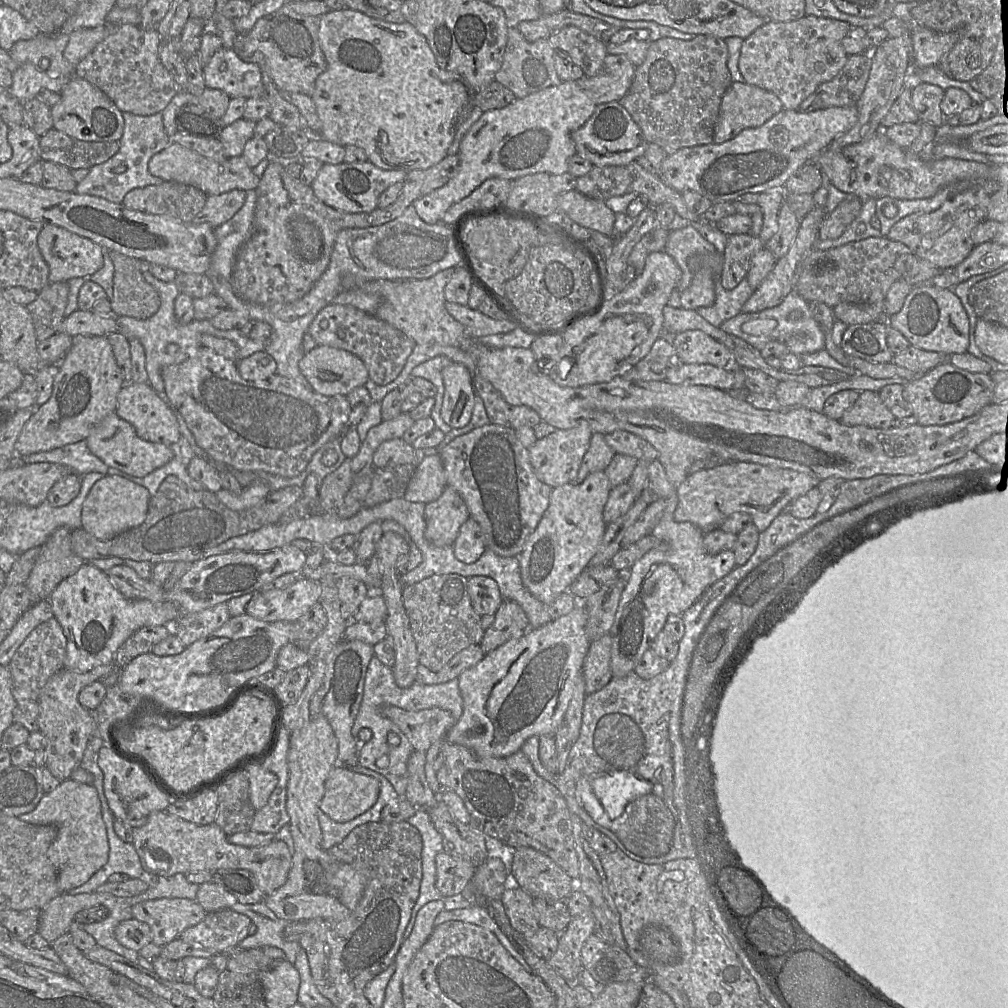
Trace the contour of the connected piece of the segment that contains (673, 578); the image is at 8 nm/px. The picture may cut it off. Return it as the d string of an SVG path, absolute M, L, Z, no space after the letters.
M659 460L648 465L648 487L653 497L666 501L662 518L653 529L651 535L669 544L669 550L651 550L641 557L626 573L626 584L618 604L613 625L609 631L611 645L611 670L613 677L624 677L634 672L650 643L660 633L670 615L681 616L712 584L723 578L735 567L735 555L732 550L718 554L709 554L703 545L704 533L691 522L676 522L673 517L678 503L676 485L672 484Z

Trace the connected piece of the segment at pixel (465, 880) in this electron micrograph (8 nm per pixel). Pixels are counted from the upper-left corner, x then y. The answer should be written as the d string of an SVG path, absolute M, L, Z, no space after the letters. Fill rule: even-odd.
M444 851L437 854L435 864L436 888L443 898L462 893L477 869L468 858Z

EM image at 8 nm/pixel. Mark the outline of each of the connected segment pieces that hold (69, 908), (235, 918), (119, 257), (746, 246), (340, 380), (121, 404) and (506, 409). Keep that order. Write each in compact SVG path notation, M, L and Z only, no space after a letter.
M97 892L76 895L61 893L41 909L38 933L51 944L60 936L70 932L79 911L96 905L103 905L110 910L116 899L117 897L112 894Z
M231 909L207 913L198 924L185 929L179 939L219 953L230 953L248 935L251 919Z
M108 251L114 265L113 315L147 319L160 307L158 291L144 278L137 259L118 251Z
M750 233L728 236L720 274L723 288L732 290L747 277L752 257L764 246L759 236Z
M325 345L306 352L299 369L311 388L324 396L346 396L369 379L368 370L359 357Z
M125 382L118 393L115 412L129 422L144 440L171 446L182 437L174 413L149 383Z
M480 374L473 376L475 392L482 399L490 423L517 429L521 426L534 428L541 418L533 409L523 405L511 405L498 390Z

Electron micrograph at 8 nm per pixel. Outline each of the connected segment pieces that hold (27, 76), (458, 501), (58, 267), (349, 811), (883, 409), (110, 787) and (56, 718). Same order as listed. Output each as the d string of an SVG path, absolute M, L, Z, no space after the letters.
M23 64L13 73L9 91L21 102L35 98L42 90L61 92L72 76L51 77L32 64Z
M446 486L437 500L425 504L425 538L437 547L453 546L460 527L469 517L462 497Z
M45 223L37 237L39 250L49 266L49 281L68 282L76 277L88 277L102 268L104 248L86 237L75 234L65 228Z
M337 764L325 781L319 809L333 821L345 823L369 810L379 792L378 780Z
M862 391L853 406L839 420L846 426L867 426L878 429L892 427L896 419L882 402L878 392Z
M105 744L99 750L98 765L104 777L104 795L114 818L136 828L146 824L152 812L166 811L171 802L168 796L149 780L137 764L121 758L110 745Z
M114 662L84 673L63 668L55 673L42 689L38 697L37 720L39 731L46 739L45 766L57 779L63 781L70 778L72 771L80 766L88 741L96 734L94 713L79 703L80 691L95 681L103 681L115 671L118 671L118 667Z

